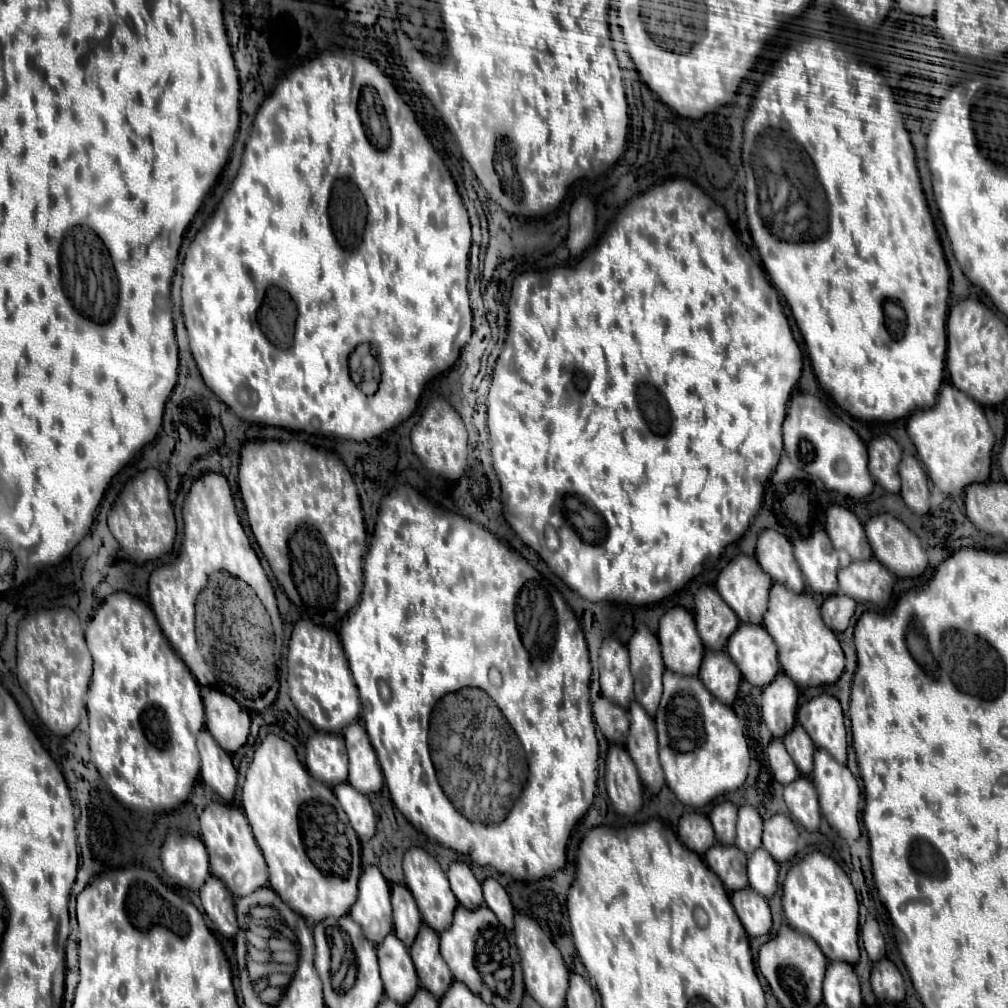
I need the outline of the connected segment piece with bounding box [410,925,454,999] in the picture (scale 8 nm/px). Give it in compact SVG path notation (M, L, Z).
M422 925L410 955L422 989L430 989L430 993L440 999L442 993L446 993L446 989L452 985L454 977L438 951L438 935L430 927Z

